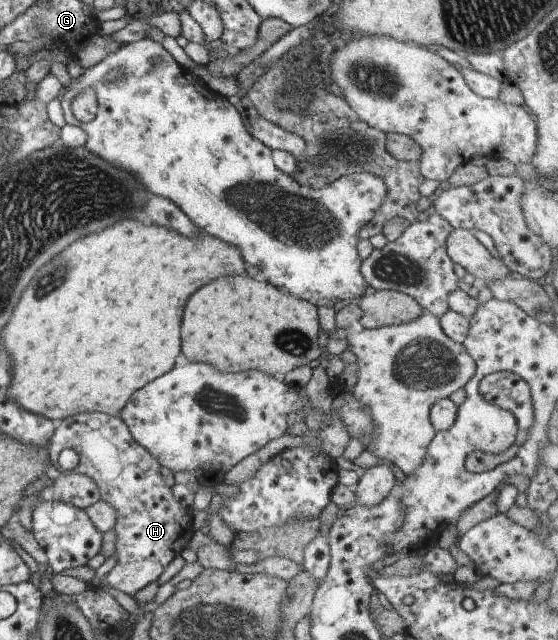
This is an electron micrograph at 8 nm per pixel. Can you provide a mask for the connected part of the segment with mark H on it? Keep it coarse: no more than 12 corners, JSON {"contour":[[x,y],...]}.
{"contour":[[106,413],[57,422],[51,463],[117,512],[117,563],[93,586],[134,598],[190,544],[190,511],[125,422]]}

